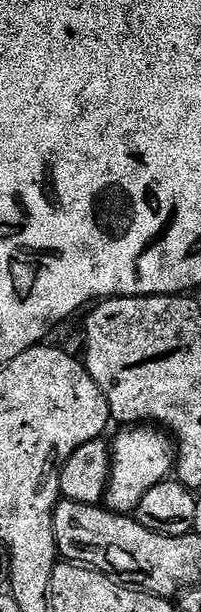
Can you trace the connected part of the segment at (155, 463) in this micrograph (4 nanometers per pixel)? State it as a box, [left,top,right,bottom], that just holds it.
[104,427,176,515]

